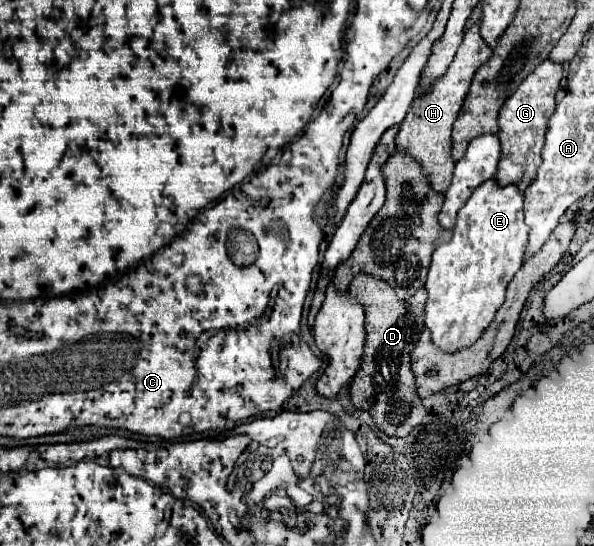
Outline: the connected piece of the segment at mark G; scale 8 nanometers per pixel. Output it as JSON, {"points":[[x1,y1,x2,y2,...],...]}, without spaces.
{"points":[[546,59,518,85,518,89,502,105,500,119,498,119,498,125,500,125,498,137,502,145,502,157,496,171,496,179,500,185,514,183,524,191,530,185,530,179,534,179,534,171,538,169,538,163,540,163,546,125,556,107,554,95,560,87,560,79,562,79,562,65]]}

